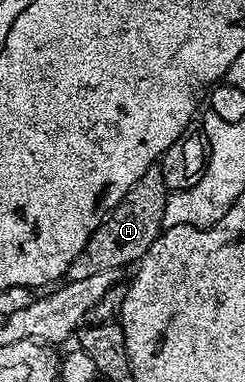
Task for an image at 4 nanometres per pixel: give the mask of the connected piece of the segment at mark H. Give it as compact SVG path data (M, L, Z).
M160 167L143 171L143 175L139 175L127 195L123 195L121 202L102 217L93 230L91 239L87 239L83 251L75 255L75 259L69 264L68 280L91 279L91 275L100 275L102 271L112 269L121 271L124 270L124 265L131 267L140 261L151 243L155 243L157 236L163 232L163 207L167 207L170 192Z

